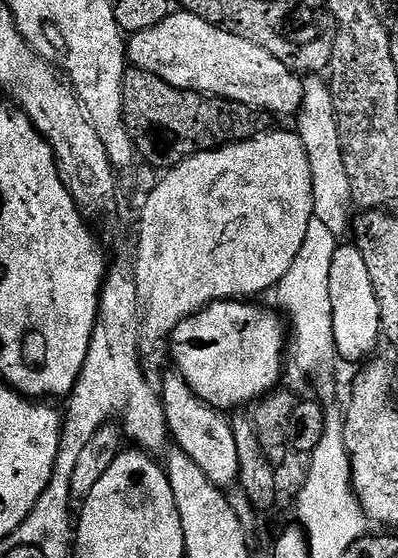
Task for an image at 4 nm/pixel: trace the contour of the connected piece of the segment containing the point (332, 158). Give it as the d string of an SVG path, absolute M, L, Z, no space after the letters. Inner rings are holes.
M310 75L302 83L302 105L296 114L296 132L308 151L308 167L312 167L312 207L314 217L320 219L337 239L352 229L352 183L348 183L348 171L344 168L344 151L340 147L340 131L336 123L336 111L332 107L332 91L327 78Z

